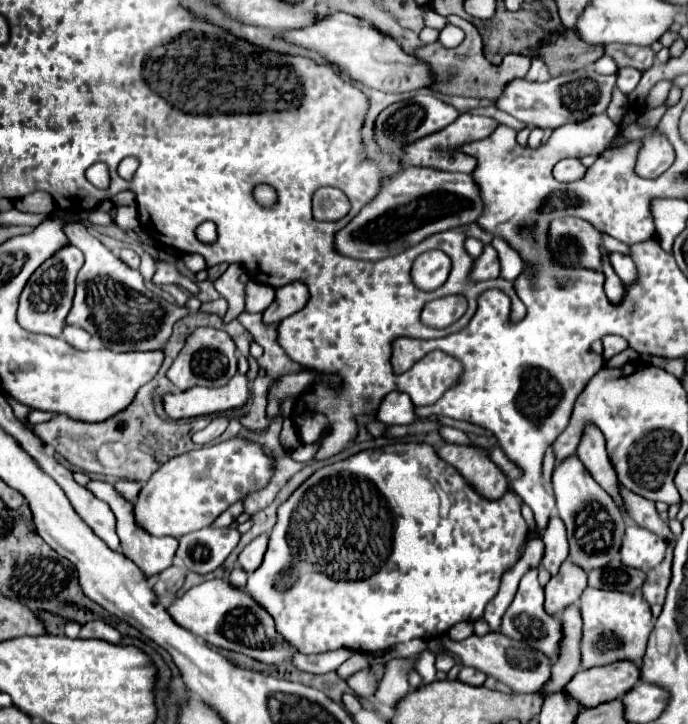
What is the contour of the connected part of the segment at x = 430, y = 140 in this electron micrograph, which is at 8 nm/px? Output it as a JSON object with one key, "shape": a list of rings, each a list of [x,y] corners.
{"shape":[[[466,112],[464,116],[460,116],[456,122],[452,122],[448,128],[442,128],[440,132],[428,134],[412,144],[408,144],[408,148],[404,148],[402,158],[400,158],[400,166],[416,166],[416,168],[436,168],[442,172],[466,172],[472,174],[476,168],[476,160],[460,160],[460,152],[456,152],[456,148],[460,144],[472,142],[472,140],[482,140],[488,138],[494,130],[498,128],[498,122],[486,116],[476,116]]]}

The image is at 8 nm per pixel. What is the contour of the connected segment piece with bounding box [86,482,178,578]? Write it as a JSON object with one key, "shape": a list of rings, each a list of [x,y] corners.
{"shape":[[[88,482],[86,488],[88,488],[96,498],[100,498],[100,500],[104,500],[104,502],[110,504],[112,512],[114,512],[116,518],[118,518],[118,536],[120,536],[120,542],[122,542],[122,554],[124,554],[128,560],[132,560],[132,562],[144,572],[146,578],[150,578],[150,576],[154,576],[154,574],[160,574],[162,570],[166,570],[168,566],[172,566],[172,558],[174,558],[174,552],[176,552],[176,548],[178,548],[178,540],[176,540],[176,538],[168,538],[168,536],[166,536],[166,538],[156,538],[156,536],[146,534],[142,528],[138,528],[136,522],[134,522],[134,514],[132,514],[134,508],[132,508],[132,504],[126,502],[126,500],[112,488],[112,484],[106,484],[106,482]]]}

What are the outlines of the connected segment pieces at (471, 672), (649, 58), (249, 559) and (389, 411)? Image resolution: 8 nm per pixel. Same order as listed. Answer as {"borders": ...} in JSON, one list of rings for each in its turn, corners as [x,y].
{"borders":[[[[462,666],[460,670],[460,676],[458,676],[460,682],[464,684],[470,684],[470,686],[482,686],[484,680],[486,680],[486,674],[476,670],[476,668],[468,668],[468,666]]],[[[608,44],[606,54],[612,56],[618,66],[632,66],[642,72],[654,64],[656,56],[650,46],[634,46],[634,44]]],[[[268,534],[258,536],[256,540],[252,540],[238,556],[238,564],[244,572],[254,572],[260,564],[262,564],[262,556],[266,552],[266,544],[268,544]]],[[[390,392],[380,406],[378,420],[394,425],[407,425],[416,420],[410,397],[404,392]]]]}

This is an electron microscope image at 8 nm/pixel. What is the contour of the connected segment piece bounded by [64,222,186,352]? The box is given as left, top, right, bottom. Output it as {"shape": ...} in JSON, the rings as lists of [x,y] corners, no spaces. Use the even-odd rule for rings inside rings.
{"shape":[[[68,224],[64,232],[70,244],[80,248],[86,256],[86,262],[78,272],[76,296],[66,324],[84,328],[90,336],[100,338],[106,348],[114,352],[162,350],[172,334],[172,326],[186,314],[184,308],[170,304],[162,296],[148,290],[140,272],[118,260],[100,240],[86,232],[84,224]]]}

